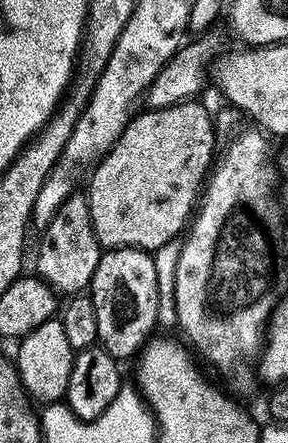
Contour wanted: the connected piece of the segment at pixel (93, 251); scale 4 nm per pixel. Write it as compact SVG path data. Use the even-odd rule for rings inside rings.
M82 192L71 194L60 212L44 228L44 234L46 239L38 246L37 277L47 282L50 289L59 295L74 296L85 291L104 253L104 247L96 240L96 232L92 228L89 197Z

